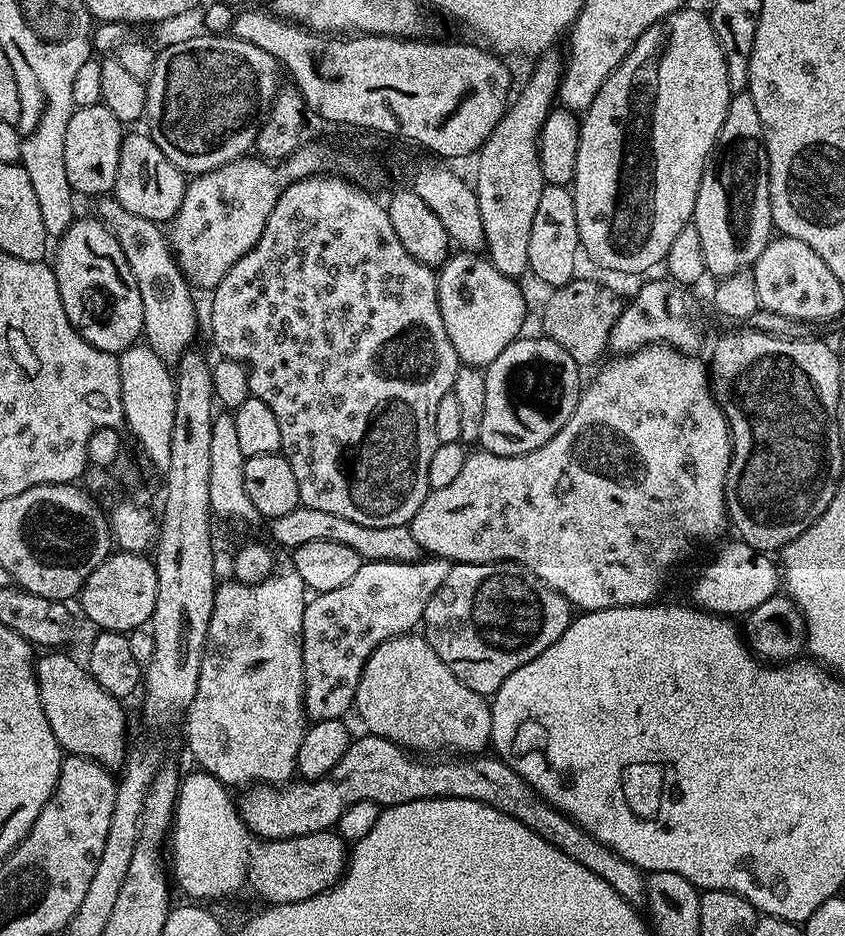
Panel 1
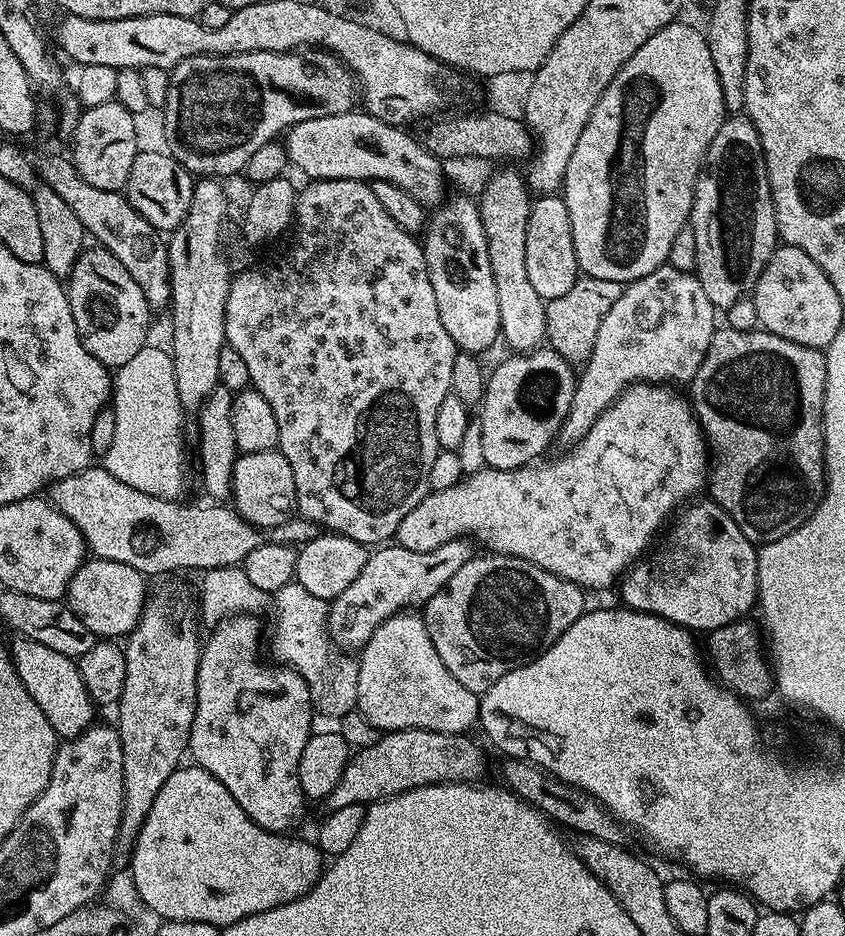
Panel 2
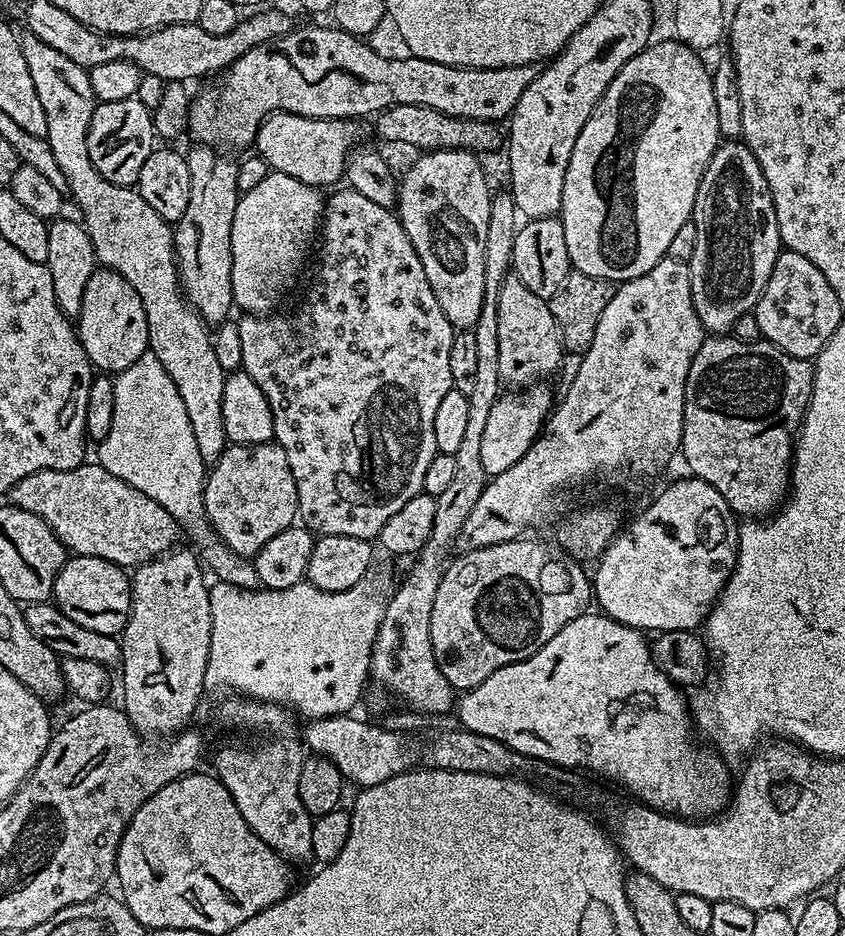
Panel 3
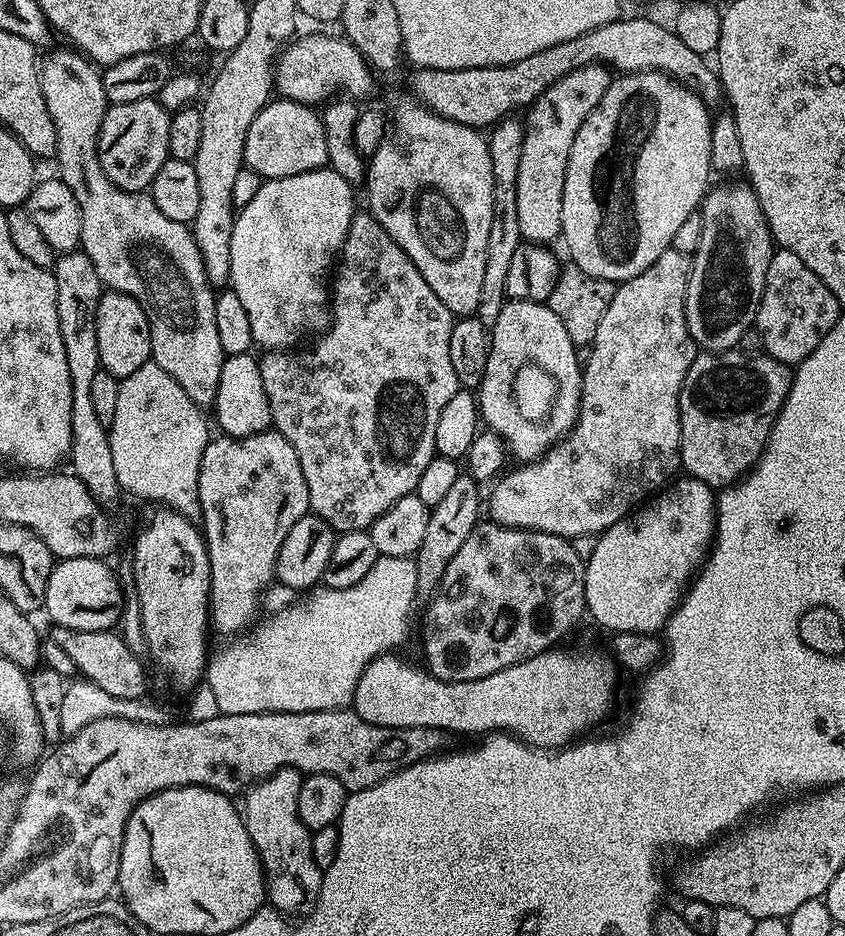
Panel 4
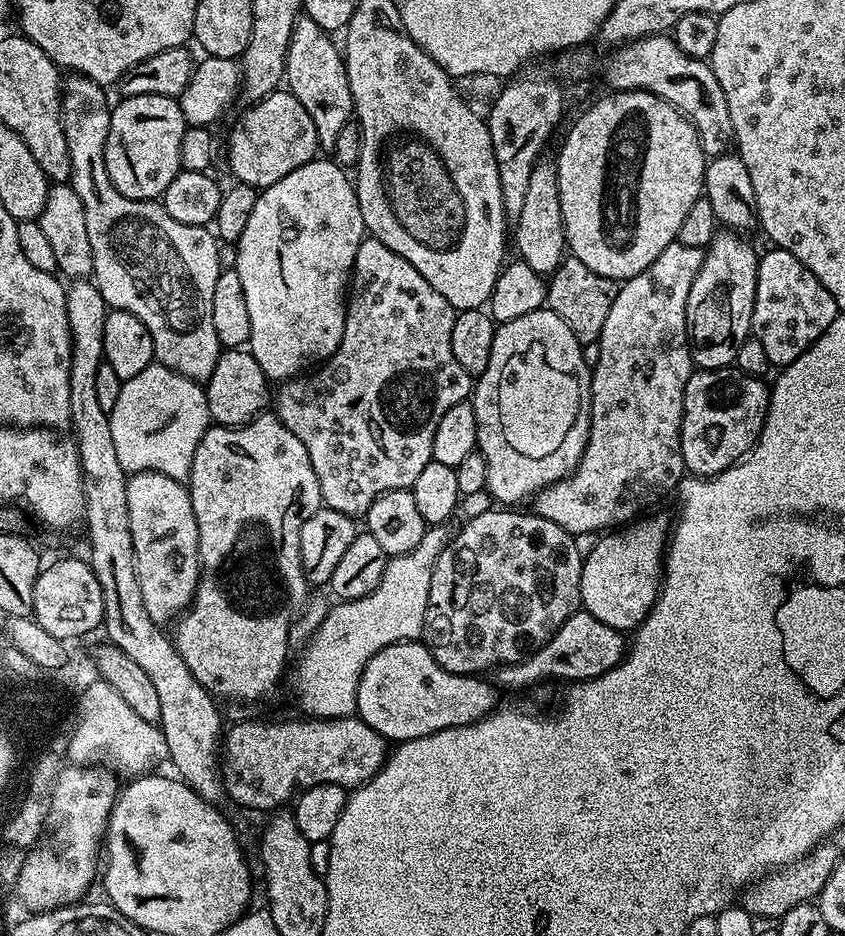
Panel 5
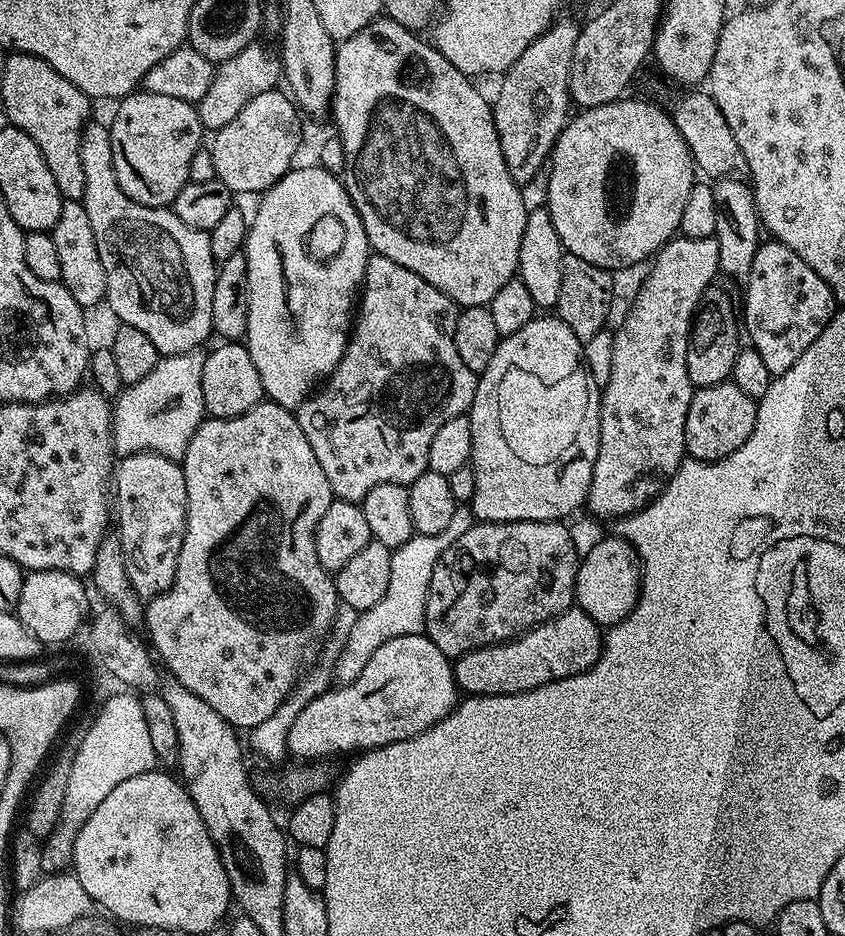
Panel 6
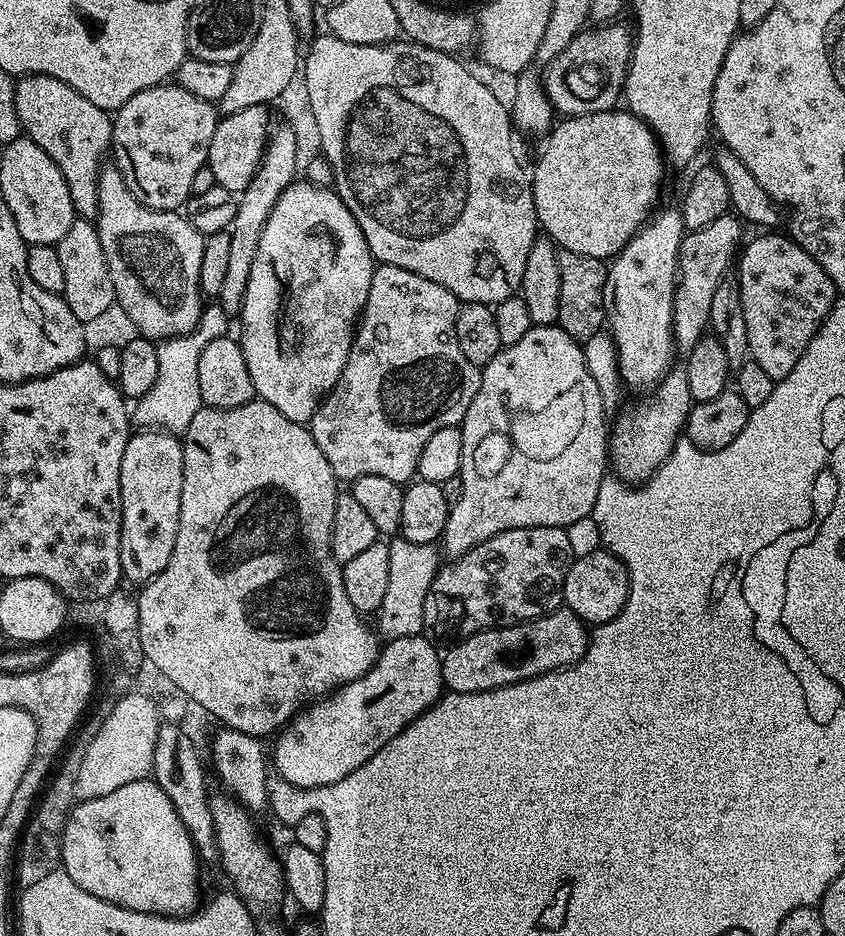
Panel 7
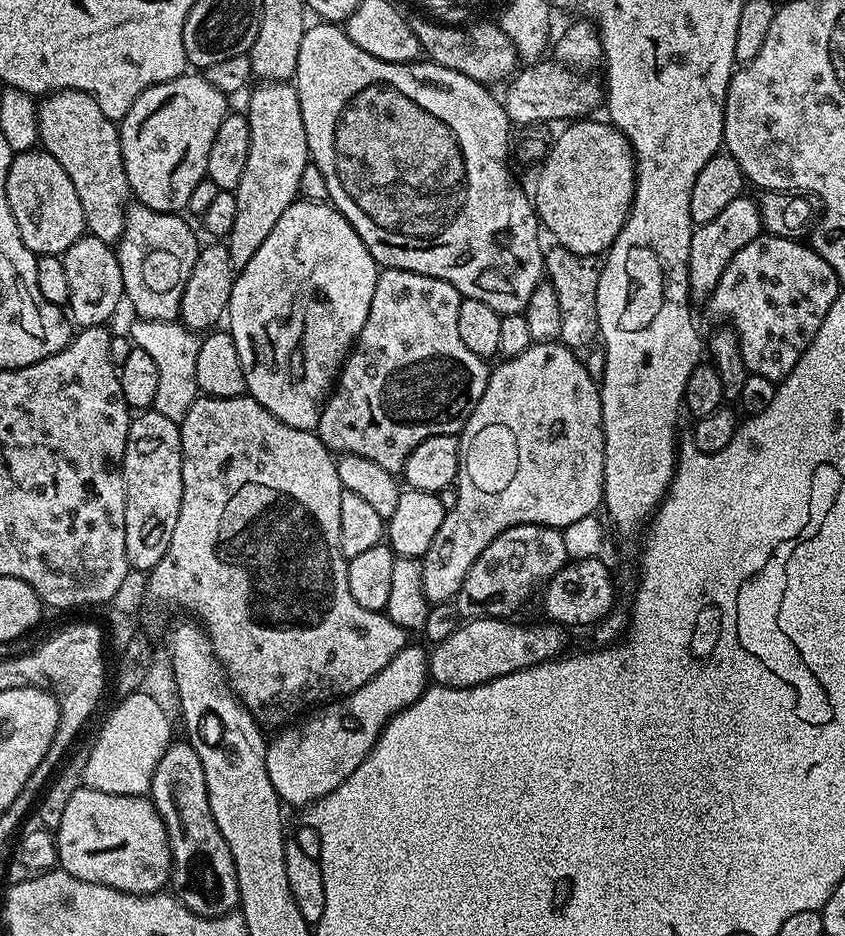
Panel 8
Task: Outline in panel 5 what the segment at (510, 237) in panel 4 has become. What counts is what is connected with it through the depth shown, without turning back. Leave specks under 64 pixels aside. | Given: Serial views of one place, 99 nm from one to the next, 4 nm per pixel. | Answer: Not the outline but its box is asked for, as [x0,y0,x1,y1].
[486,76,564,222]

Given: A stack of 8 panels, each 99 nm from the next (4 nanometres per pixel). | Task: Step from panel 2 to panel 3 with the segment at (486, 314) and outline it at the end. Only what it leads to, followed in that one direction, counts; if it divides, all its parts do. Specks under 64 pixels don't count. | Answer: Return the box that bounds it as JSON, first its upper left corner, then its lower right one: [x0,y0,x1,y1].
[398,149,493,330]

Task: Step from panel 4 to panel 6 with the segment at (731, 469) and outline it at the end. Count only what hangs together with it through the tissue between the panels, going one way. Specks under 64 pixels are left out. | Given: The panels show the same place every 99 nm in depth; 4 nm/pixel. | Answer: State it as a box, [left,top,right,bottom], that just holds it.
[684,382,757,461]

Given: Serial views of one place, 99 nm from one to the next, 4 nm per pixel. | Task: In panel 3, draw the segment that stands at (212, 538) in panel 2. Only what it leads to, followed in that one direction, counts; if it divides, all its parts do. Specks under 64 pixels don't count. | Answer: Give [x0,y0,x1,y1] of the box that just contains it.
[10,462,182,570]

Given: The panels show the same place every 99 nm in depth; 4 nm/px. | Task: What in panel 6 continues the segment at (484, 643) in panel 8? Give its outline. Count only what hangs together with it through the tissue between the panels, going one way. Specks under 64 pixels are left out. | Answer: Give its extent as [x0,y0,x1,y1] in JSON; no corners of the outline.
[455,606,602,696]

